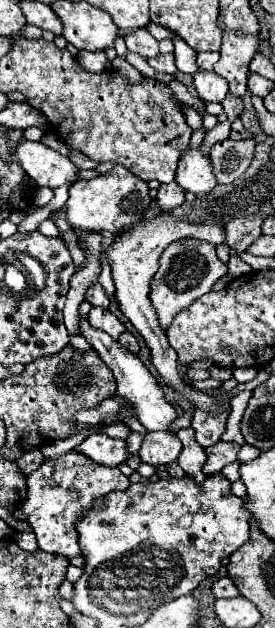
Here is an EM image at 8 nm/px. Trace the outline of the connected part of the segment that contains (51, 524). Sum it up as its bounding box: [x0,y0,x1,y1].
[22,449,128,559]

